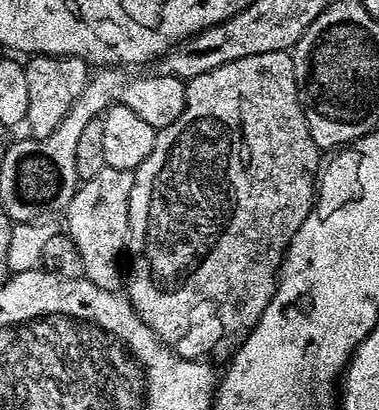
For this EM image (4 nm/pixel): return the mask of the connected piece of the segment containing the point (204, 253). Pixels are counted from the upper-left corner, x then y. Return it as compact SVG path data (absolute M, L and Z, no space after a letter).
M276 51L270 55L259 53L255 57L239 57L239 61L231 61L227 65L219 65L219 69L211 69L211 73L199 73L199 77L186 82L183 113L179 113L179 117L175 117L175 121L171 121L168 130L158 130L155 137L155 145L151 149L151 153L147 153L145 160L137 166L136 171L132 172L134 185L131 187L130 195L129 240L127 246L127 298L129 303L135 309L137 316L156 333L158 339L165 346L172 347L181 358L196 359L198 361L204 360L206 357L209 357L205 355L211 354L224 339L235 338L234 340L236 340L238 337L244 336L250 327L254 327L257 324L257 318L261 316L263 309L267 309L267 305L273 299L273 294L277 291L278 275L281 265L285 261L285 250L289 248L291 241L295 237L295 233L299 233L299 225L303 225L303 221L309 215L309 210L313 208L315 202L315 180L319 175L319 159L317 163L317 155L319 156L319 148L315 145L315 141L309 132L309 123L305 119L305 110L301 108L301 99L297 95L295 65L293 64L292 54L289 51Z

